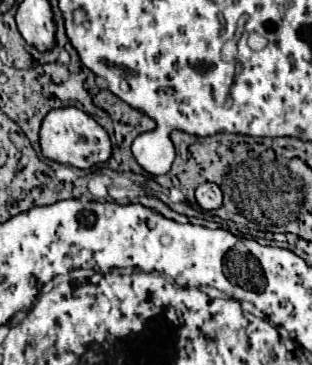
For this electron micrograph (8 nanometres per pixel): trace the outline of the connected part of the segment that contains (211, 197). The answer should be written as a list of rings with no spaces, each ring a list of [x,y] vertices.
[[[204,183],[196,189],[196,199],[204,211],[212,211],[212,209],[218,209],[222,205],[224,195],[216,183]]]

